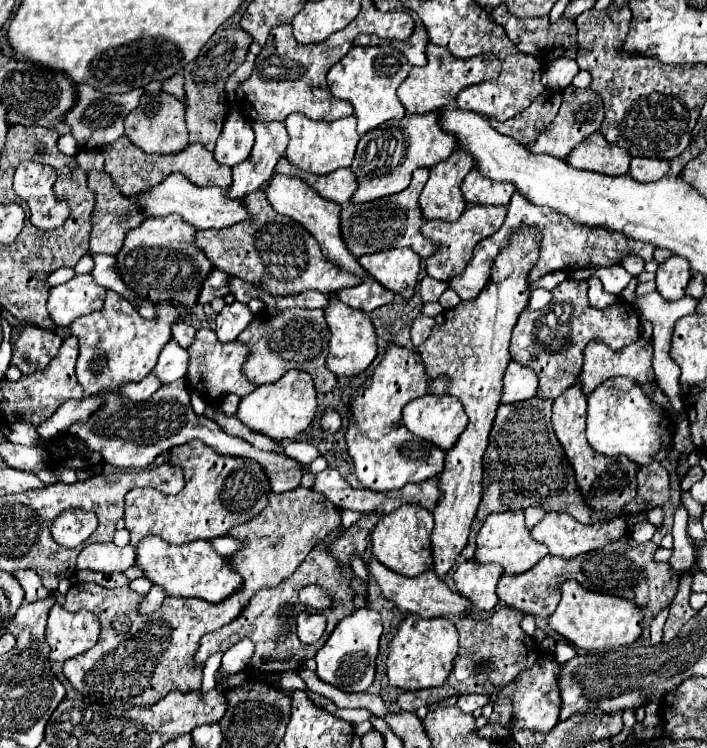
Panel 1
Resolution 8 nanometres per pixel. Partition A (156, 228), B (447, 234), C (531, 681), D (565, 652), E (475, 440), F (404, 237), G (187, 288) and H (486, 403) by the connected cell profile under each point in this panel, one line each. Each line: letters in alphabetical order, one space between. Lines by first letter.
A G
B
C
D
E H
F

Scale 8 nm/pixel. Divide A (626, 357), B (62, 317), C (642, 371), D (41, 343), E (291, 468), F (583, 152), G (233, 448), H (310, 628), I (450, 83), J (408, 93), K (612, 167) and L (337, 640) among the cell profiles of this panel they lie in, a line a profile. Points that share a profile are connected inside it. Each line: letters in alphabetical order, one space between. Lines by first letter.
A C
B
D
E G
F K
H
I J
L

